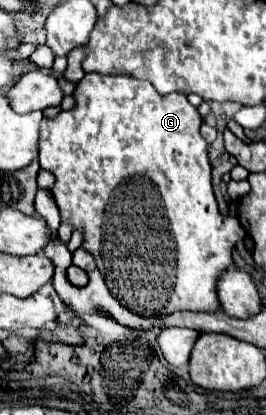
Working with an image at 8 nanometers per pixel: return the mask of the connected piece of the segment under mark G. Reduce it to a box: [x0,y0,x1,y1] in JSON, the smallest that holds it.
[38,73,246,317]

